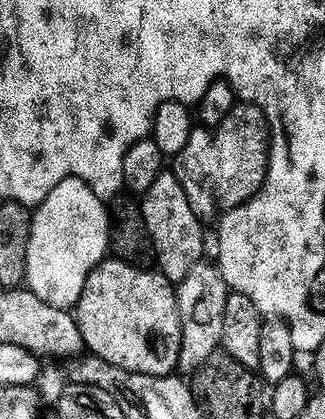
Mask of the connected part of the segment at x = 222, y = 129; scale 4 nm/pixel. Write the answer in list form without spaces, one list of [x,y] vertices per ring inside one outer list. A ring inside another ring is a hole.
[[[238,103],[215,129],[215,154],[217,153],[217,177],[215,173],[215,201],[222,210],[237,209],[248,205],[262,185],[269,170],[271,134],[265,112],[252,103]]]

